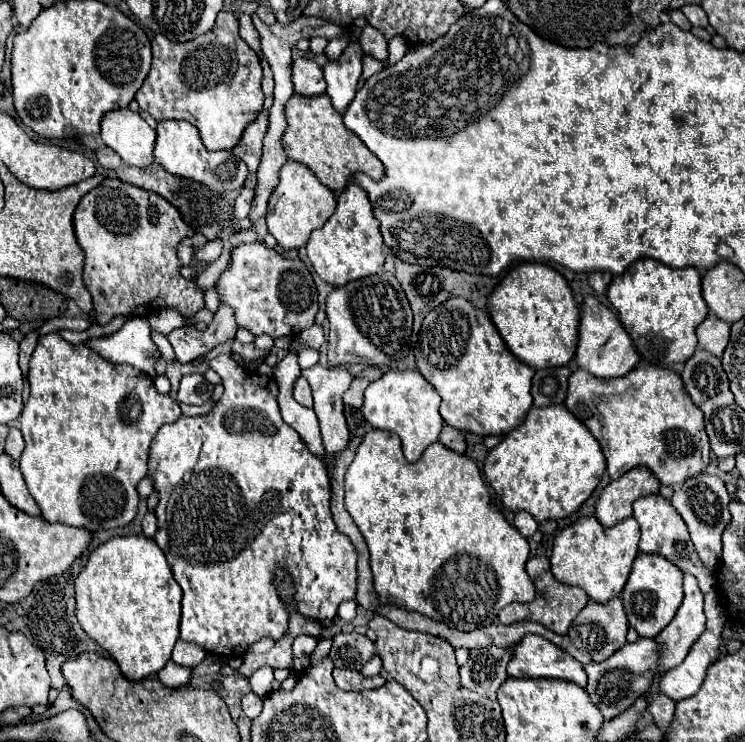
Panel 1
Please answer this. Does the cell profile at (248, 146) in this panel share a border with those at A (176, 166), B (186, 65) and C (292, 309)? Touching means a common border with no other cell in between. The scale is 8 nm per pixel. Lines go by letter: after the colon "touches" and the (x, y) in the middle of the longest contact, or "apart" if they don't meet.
A: touches (239, 160)
B: touches (247, 126)
C: apart

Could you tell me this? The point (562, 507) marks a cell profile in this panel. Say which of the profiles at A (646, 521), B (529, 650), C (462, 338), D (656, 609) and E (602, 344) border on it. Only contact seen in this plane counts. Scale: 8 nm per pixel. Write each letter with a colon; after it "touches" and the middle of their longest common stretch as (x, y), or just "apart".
A: apart
B: apart
C: touches (518, 424)
D: apart
E: apart

